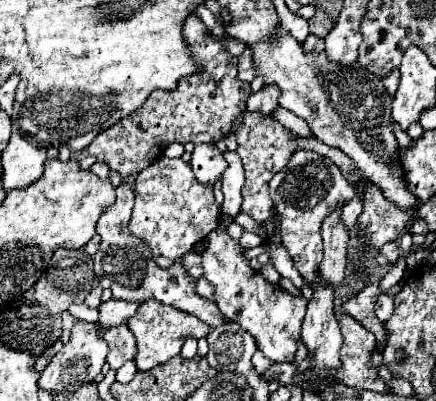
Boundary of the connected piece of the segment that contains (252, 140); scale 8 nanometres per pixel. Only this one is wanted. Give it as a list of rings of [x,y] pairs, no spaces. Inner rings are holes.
[[[245,111],[243,123],[235,135],[237,135],[237,143],[239,143],[237,153],[239,153],[243,167],[245,167],[241,211],[247,213],[249,217],[253,217],[257,223],[263,223],[273,215],[273,201],[269,197],[269,181],[277,171],[281,171],[287,165],[291,153],[297,147],[291,143],[291,131],[285,129],[281,123],[273,121],[269,115],[263,115],[263,113]]]

